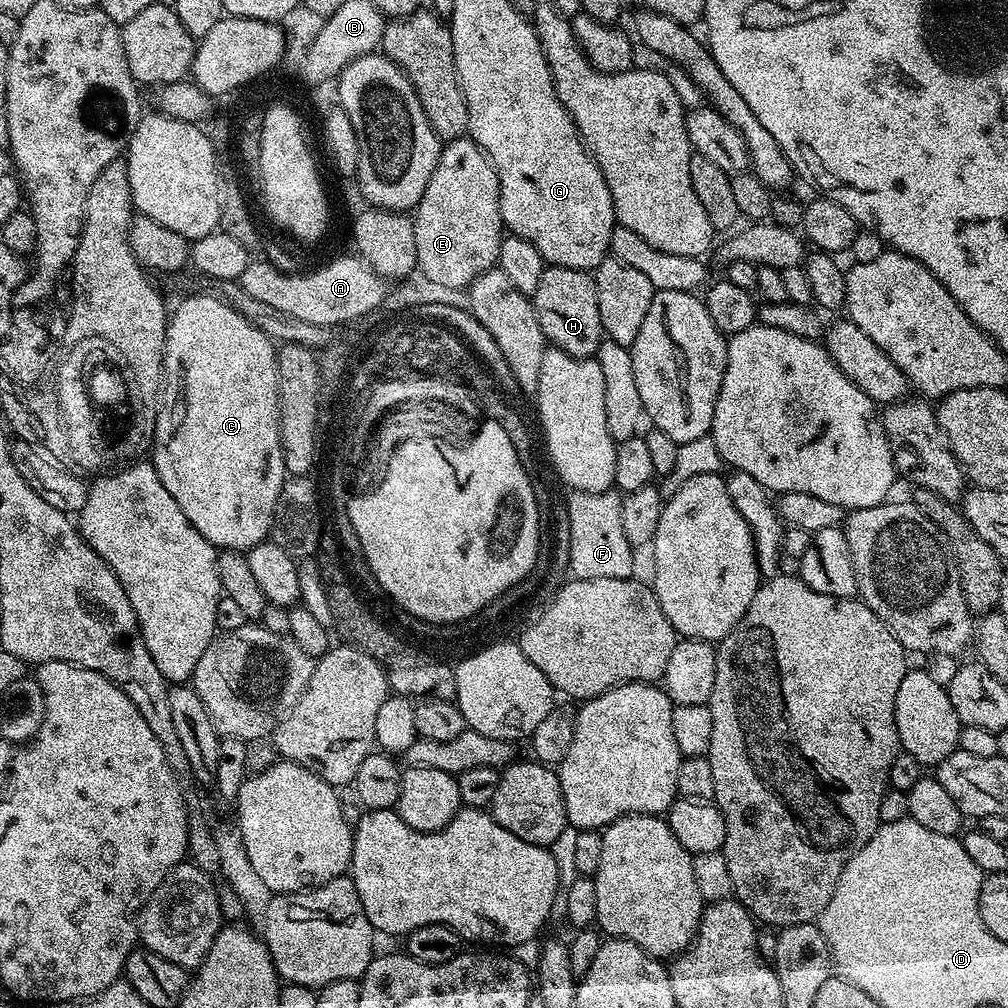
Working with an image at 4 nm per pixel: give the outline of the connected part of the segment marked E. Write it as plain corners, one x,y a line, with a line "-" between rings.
448,142
441,147
440,161
434,166
434,174
414,209
414,246
417,269
439,285
467,289
482,272
496,264
498,235
505,231
504,220
498,214
498,185
496,172
480,148
471,142

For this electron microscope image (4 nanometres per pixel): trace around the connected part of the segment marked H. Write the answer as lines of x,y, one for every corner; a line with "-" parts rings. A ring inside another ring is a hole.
553,264
545,267
538,290
530,297
538,326
551,347
583,360
595,357
604,327
598,310
598,290
591,271

